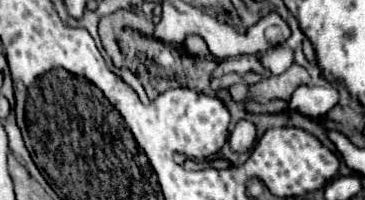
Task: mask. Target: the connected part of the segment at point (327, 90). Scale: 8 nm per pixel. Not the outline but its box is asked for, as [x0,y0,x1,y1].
[289,86,339,118]

